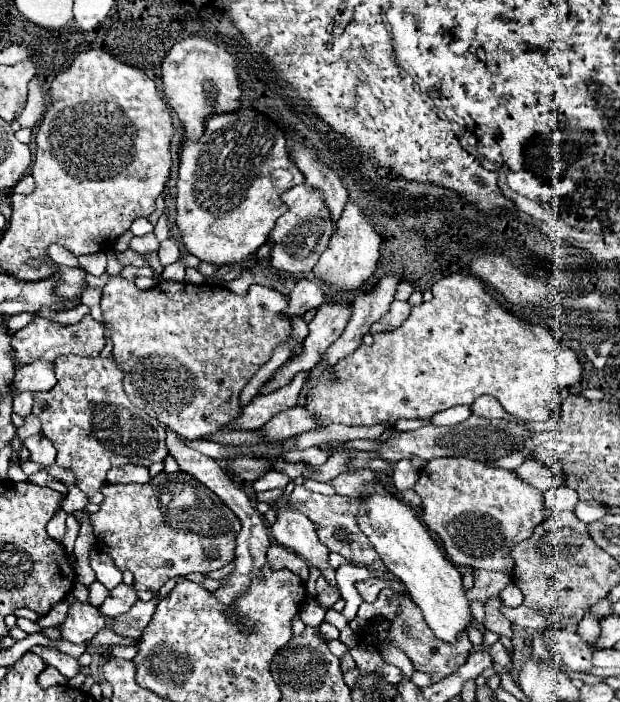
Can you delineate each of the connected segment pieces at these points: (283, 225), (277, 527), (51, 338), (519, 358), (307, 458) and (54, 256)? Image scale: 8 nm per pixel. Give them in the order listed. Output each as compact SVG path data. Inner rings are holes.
M306 184L294 186L288 192L284 192L282 202L288 206L288 210L284 216L278 218L274 230L268 236L270 262L276 270L282 270L288 274L308 274L312 272L320 254L326 250L330 242L330 234L334 232L330 212L322 202L320 194L316 190L310 190L310 186Z
M290 508L280 510L278 520L272 526L272 536L276 538L278 544L300 554L312 566L322 570L322 576L326 580L330 580L332 586L338 586L336 584L336 572L328 562L330 552L318 540L314 524L306 516L302 516L298 510L290 510ZM324 570L328 570L328 572L324 572Z
M86 314L74 326L60 326L60 324L52 324L50 320L44 320L44 318L34 318L28 326L24 326L18 332L14 332L14 338L12 338L10 344L12 344L12 350L14 350L16 366L26 366L26 364L30 364L34 360L54 362L58 356L64 356L64 354L98 356L100 350L104 348L106 340L104 340L102 324L96 322L90 314Z
M450 274L442 280L438 280L434 286L432 286L432 294L434 298L430 302L424 302L420 306L414 306L408 320L392 330L392 332L382 332L382 334L374 334L374 344L372 346L358 346L358 350L354 350L354 354L350 354L348 358L342 358L342 362L338 362L332 372L336 374L336 382L332 384L320 384L316 386L314 390L310 390L308 394L308 404L306 408L316 416L316 422L320 426L328 426L328 424L346 424L346 426L374 426L374 424L380 424L380 422L396 422L400 418L432 418L436 412L442 412L442 410L448 410L452 406L458 406L458 404L466 404L470 406L478 396L482 394L490 394L494 396L508 414L516 416L516 418L522 418L522 420L546 420L550 416L550 410L548 410L548 402L556 398L558 390L562 388L570 388L574 386L578 380L580 380L580 374L582 374L582 366L576 358L576 354L558 344L552 334L544 328L544 326L538 326L538 324L530 324L526 320L520 320L516 318L514 314L510 314L506 308L502 308L488 292L486 292L486 284L480 280L480 278L474 278L470 274Z
M310 447L306 450L294 450L285 452L281 457L287 462L304 462L314 466L320 466L329 458L329 454L318 447Z
M54 244L48 248L48 258L54 260L56 264L66 264L66 266L78 266L78 258L74 258L74 254L70 254L66 248Z

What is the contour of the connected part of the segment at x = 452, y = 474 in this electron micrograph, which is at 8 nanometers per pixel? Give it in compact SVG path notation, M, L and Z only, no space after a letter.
M468 458L430 460L414 490L422 498L426 526L442 538L450 560L474 570L512 574L512 548L532 536L546 512L544 494L522 482L514 472Z

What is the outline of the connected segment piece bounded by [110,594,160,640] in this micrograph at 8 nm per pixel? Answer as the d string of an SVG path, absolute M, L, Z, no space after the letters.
M156 594L150 602L138 600L126 614L114 618L110 628L112 628L118 636L138 640L138 638L142 636L142 630L144 630L144 628L148 626L148 622L152 620L158 602L160 602L160 600L158 600L158 594Z

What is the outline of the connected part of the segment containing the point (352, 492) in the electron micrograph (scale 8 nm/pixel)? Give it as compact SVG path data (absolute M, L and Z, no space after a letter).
M354 470L354 472L344 472L338 474L330 484L336 490L336 494L346 494L346 496L358 496L362 490L364 482L372 482L376 474L372 470Z

